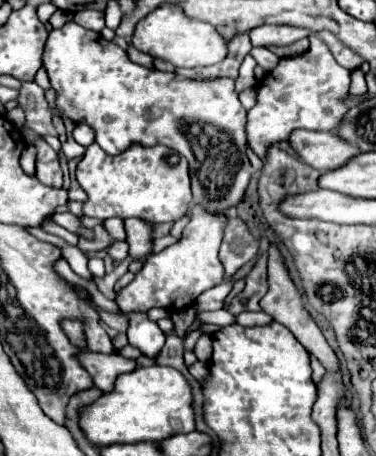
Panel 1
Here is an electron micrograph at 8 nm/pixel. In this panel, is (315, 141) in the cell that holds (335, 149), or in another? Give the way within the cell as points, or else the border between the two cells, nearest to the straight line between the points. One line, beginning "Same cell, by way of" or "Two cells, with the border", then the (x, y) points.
Same cell, by way of (329, 141)

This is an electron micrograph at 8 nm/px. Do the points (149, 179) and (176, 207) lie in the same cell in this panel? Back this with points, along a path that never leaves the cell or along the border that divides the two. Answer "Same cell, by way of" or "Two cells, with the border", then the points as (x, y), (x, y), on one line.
Same cell, by way of (159, 196)

